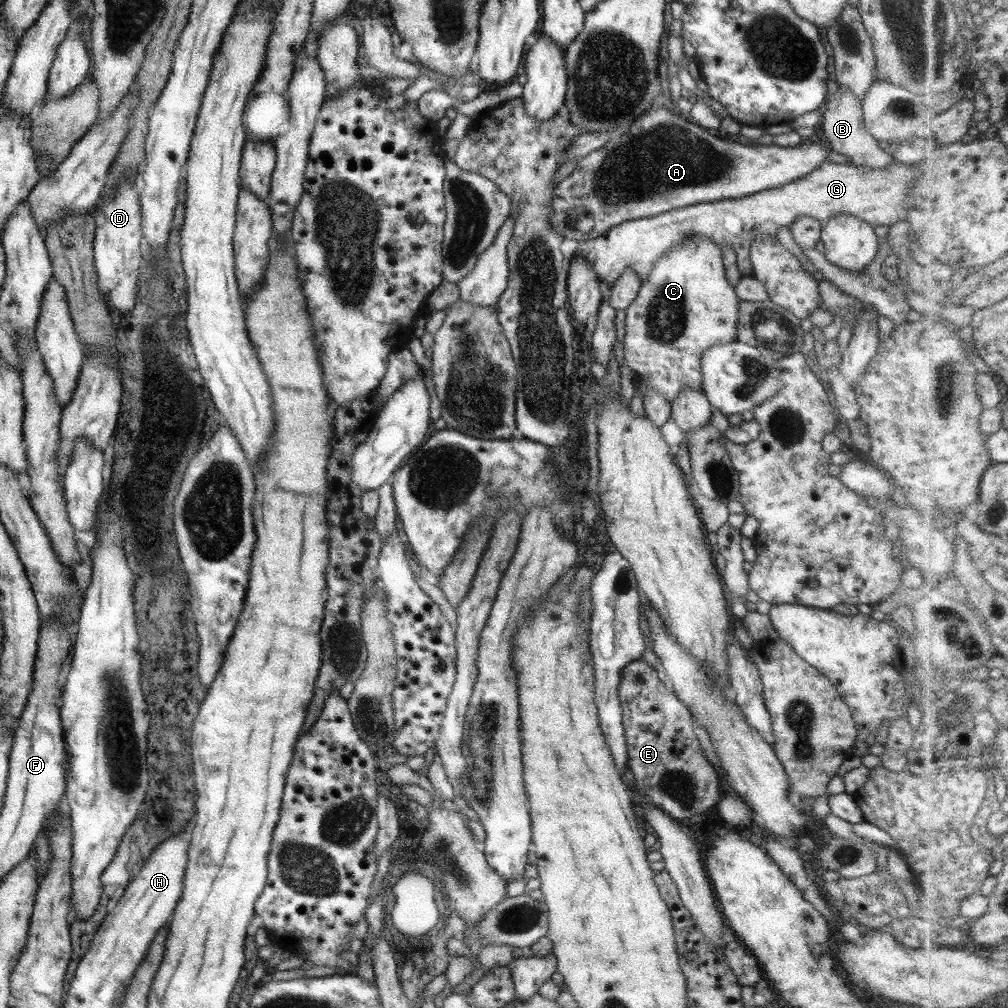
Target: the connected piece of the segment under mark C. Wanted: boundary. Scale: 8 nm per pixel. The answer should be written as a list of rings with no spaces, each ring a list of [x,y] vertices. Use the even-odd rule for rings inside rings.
[[[697,235],[683,238],[683,242],[675,244],[651,264],[651,270],[641,282],[637,296],[625,308],[622,340],[625,365],[633,375],[637,374],[646,388],[663,394],[663,398],[669,403],[683,386],[691,390],[702,390],[699,362],[701,352],[707,350],[707,346],[736,340],[738,300],[733,287],[725,279],[719,247],[707,238],[699,238]]]

